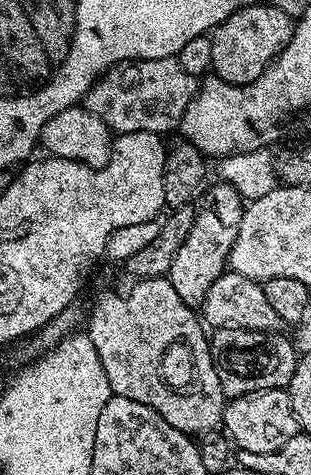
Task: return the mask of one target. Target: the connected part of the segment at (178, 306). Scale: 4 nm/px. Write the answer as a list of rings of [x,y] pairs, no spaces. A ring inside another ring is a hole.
[[[166,278],[145,279],[118,293],[122,294],[108,292],[102,295],[89,309],[86,318],[88,337],[102,361],[113,395],[150,406],[162,414],[170,426],[182,430],[187,436],[203,438],[215,433],[224,422],[226,397],[222,382],[218,382],[210,340],[201,317],[197,313],[195,316],[190,305],[178,298],[178,290],[174,290]]]

